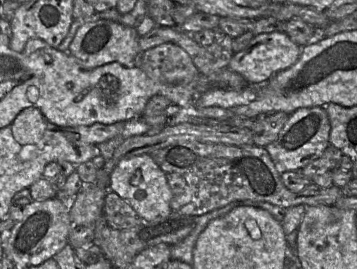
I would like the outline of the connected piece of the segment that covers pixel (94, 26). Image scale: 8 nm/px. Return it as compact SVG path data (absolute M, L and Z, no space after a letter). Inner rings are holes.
M97 20L85 23L78 28L68 53L86 70L111 62L118 62L125 67L133 67L137 66L137 59L142 53L139 39L140 36L132 27L111 20Z

